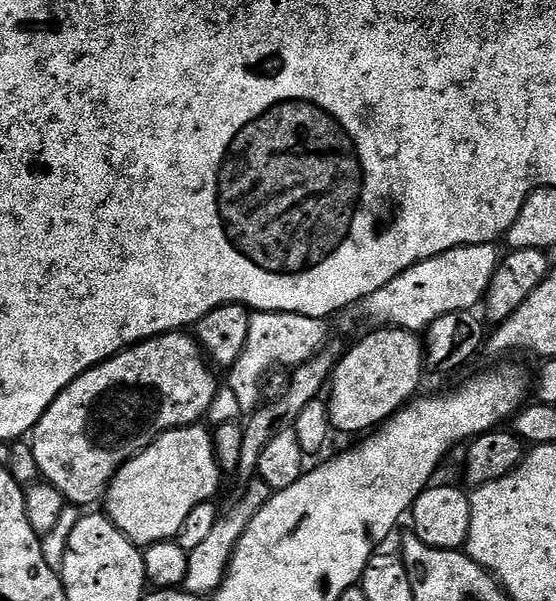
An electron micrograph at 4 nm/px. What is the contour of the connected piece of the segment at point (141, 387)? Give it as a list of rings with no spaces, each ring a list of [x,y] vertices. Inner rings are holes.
[[[187,331],[151,337],[130,345],[116,357],[102,361],[97,367],[73,379],[73,383],[69,383],[69,387],[65,387],[65,391],[53,399],[30,434],[29,442],[40,478],[52,485],[62,495],[64,502],[80,507],[91,505],[94,501],[102,502],[116,471],[126,461],[136,457],[143,449],[148,449],[162,433],[194,425],[206,418],[221,387],[220,382],[215,382],[215,376],[216,370],[209,364],[198,340]]]

